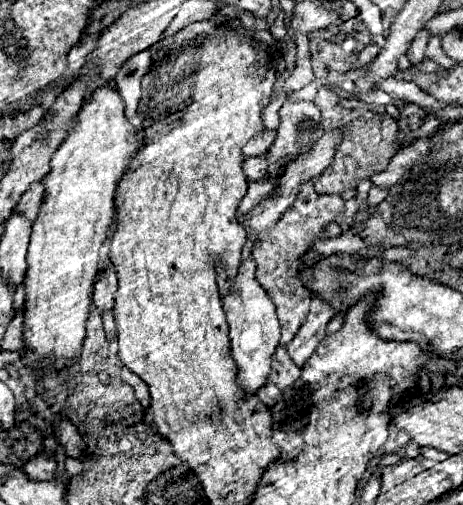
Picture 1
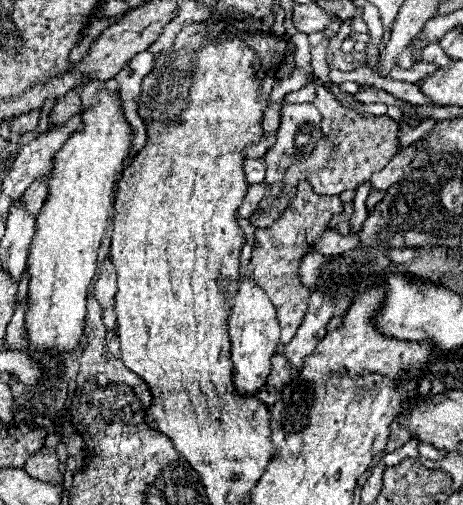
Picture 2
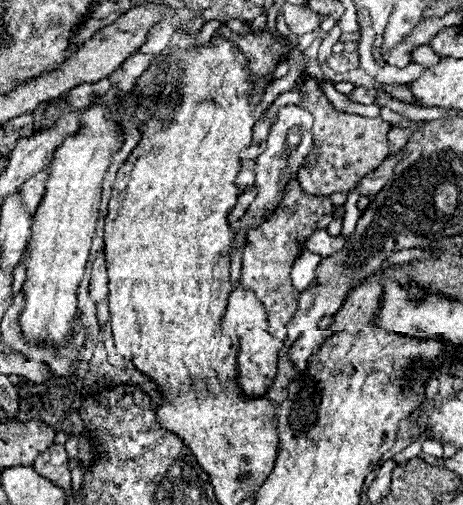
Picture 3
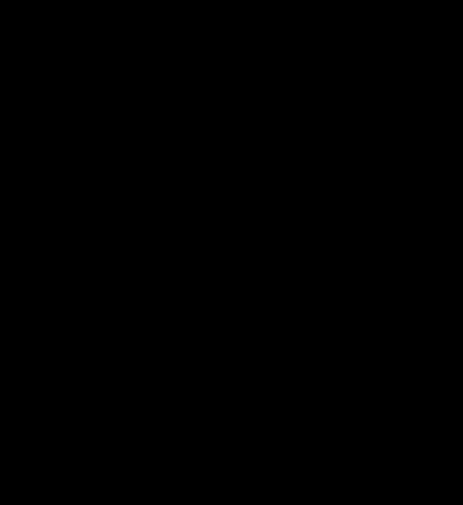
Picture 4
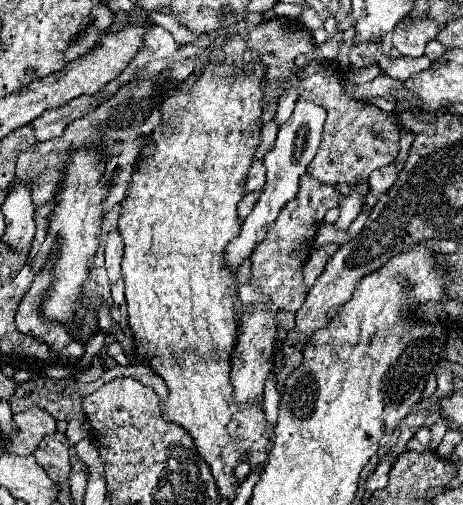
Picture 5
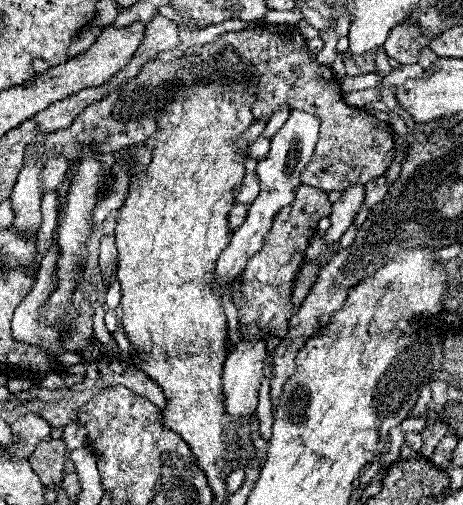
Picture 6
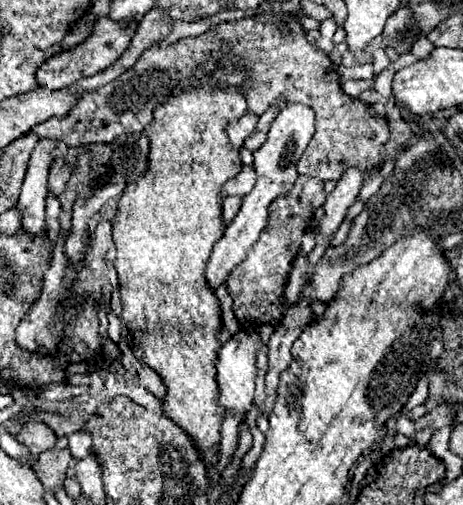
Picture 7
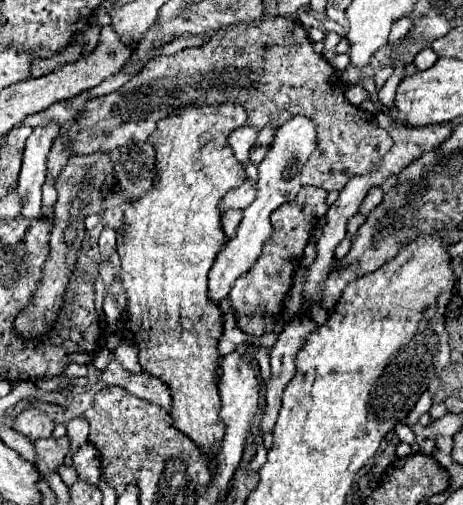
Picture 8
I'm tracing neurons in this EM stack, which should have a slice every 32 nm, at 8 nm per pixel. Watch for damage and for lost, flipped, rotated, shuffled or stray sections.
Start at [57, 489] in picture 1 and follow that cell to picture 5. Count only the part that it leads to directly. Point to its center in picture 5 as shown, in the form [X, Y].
[25, 479]

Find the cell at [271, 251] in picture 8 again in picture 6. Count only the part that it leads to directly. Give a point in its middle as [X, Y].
[267, 284]

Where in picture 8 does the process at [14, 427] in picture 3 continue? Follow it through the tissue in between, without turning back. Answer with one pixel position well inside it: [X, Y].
[34, 424]

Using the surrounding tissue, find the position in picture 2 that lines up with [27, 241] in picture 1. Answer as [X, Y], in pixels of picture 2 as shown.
[27, 241]

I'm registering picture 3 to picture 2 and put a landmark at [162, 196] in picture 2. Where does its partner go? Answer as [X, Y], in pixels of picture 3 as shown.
[154, 196]

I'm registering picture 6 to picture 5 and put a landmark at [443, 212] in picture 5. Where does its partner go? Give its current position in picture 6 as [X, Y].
[437, 220]

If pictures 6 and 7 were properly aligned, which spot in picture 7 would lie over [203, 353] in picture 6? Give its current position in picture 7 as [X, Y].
[199, 343]

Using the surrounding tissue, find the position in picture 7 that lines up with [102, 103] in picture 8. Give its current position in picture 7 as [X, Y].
[98, 93]

